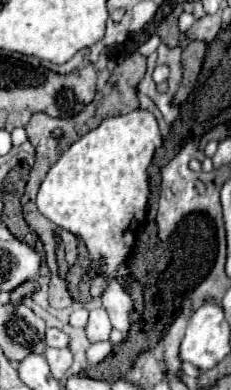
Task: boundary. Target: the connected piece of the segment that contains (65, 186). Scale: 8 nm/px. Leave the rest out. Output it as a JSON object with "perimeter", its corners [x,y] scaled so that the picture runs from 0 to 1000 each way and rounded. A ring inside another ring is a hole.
{"perimeter":[[[636,279],[463,300],[255,403],[160,495],[169,541],[273,592],[359,613],[394,669],[385,700],[437,705],[472,726],[437,751],[437,777],[472,803],[481,833],[524,854],[558,849],[558,803],[576,792],[558,751],[576,726],[567,664],[593,649],[593,608],[636,562],[636,433],[697,367],[680,305]]]}

